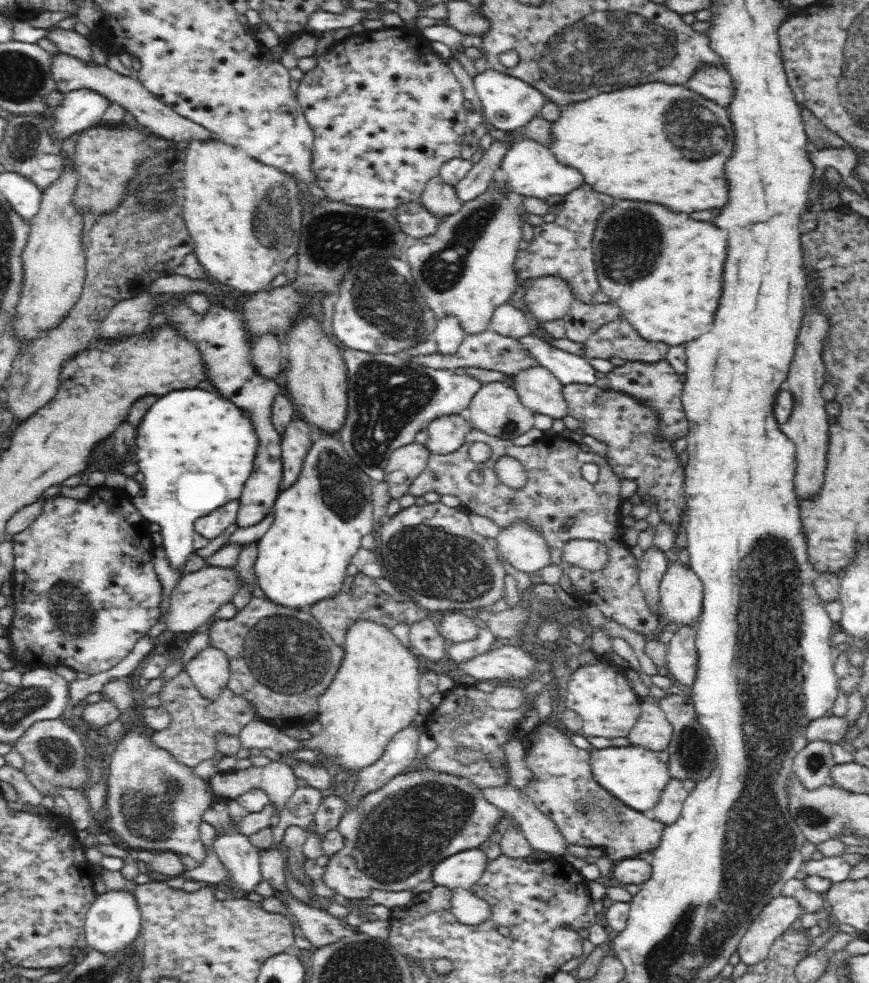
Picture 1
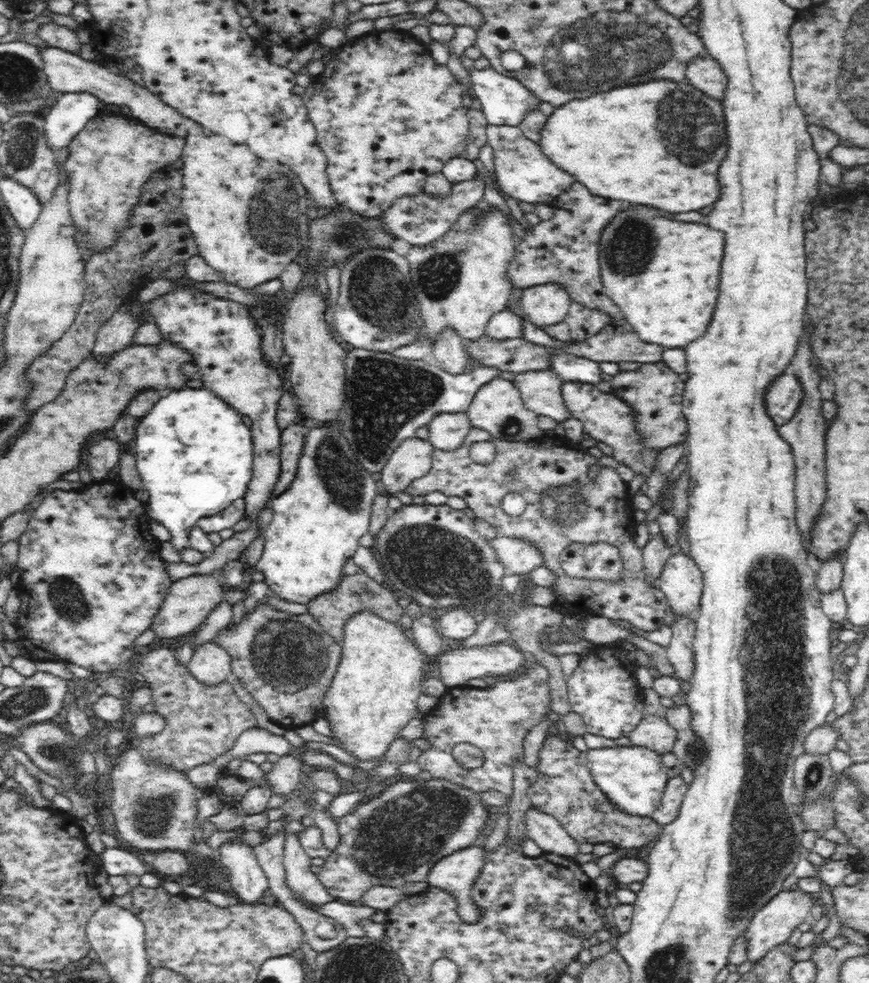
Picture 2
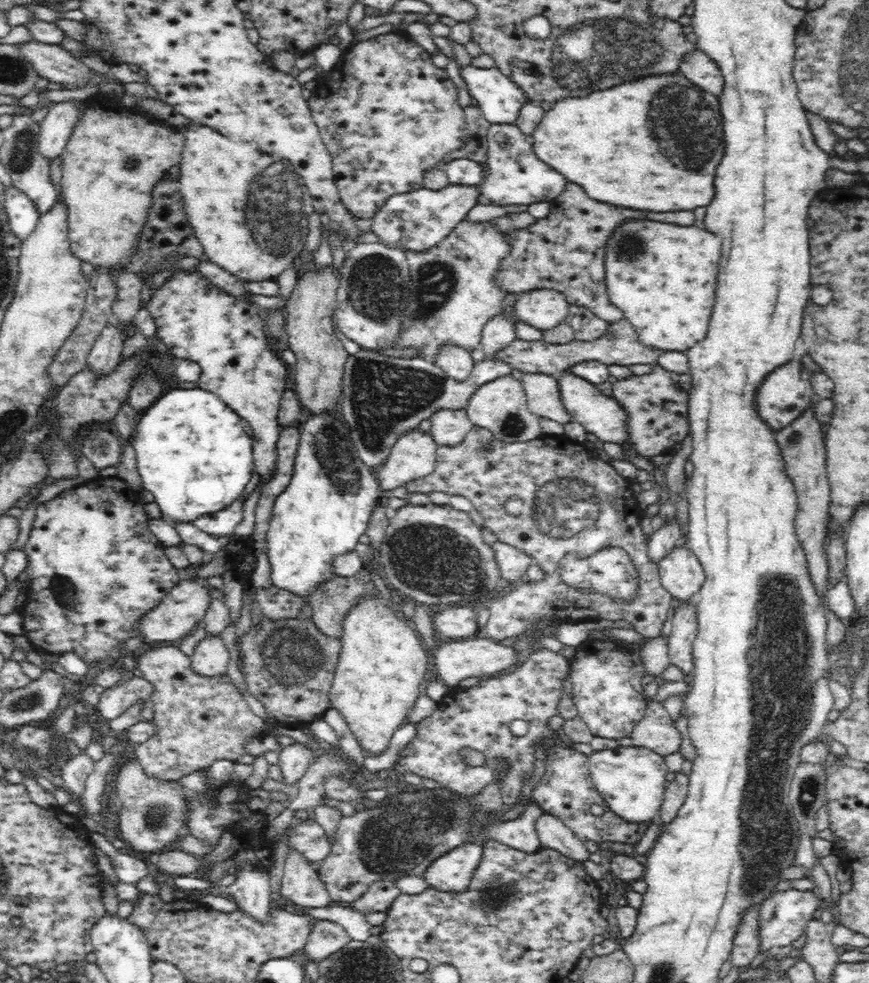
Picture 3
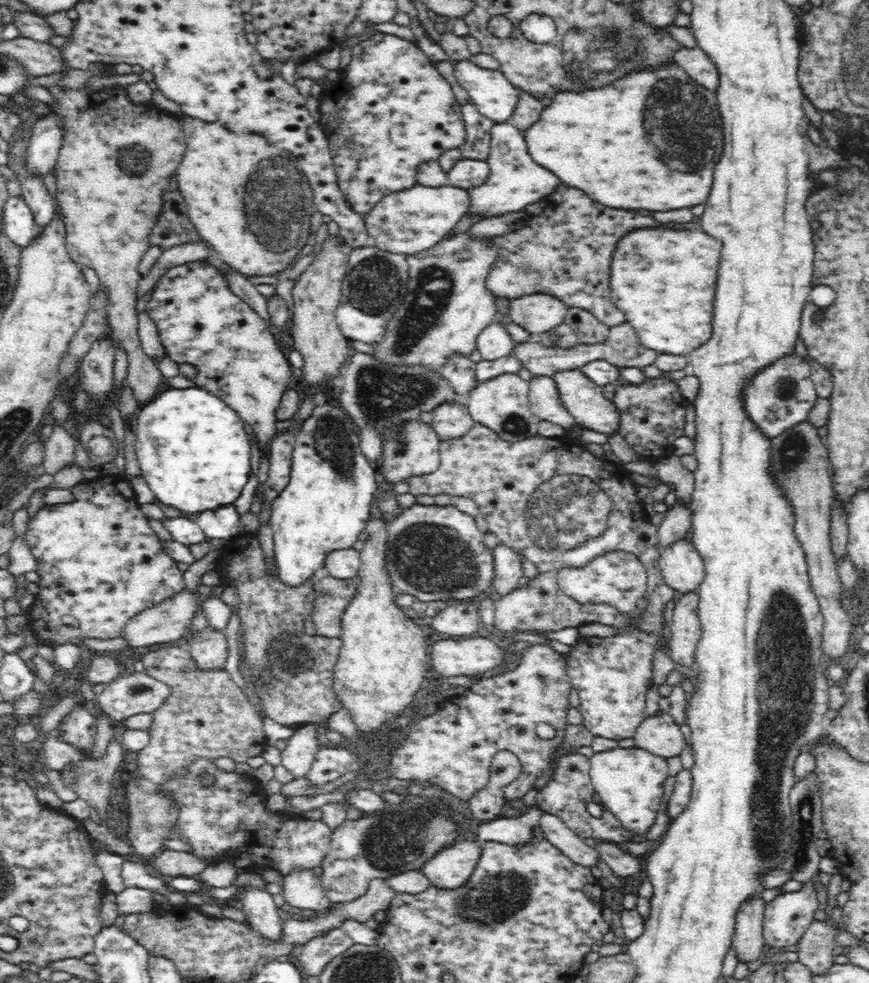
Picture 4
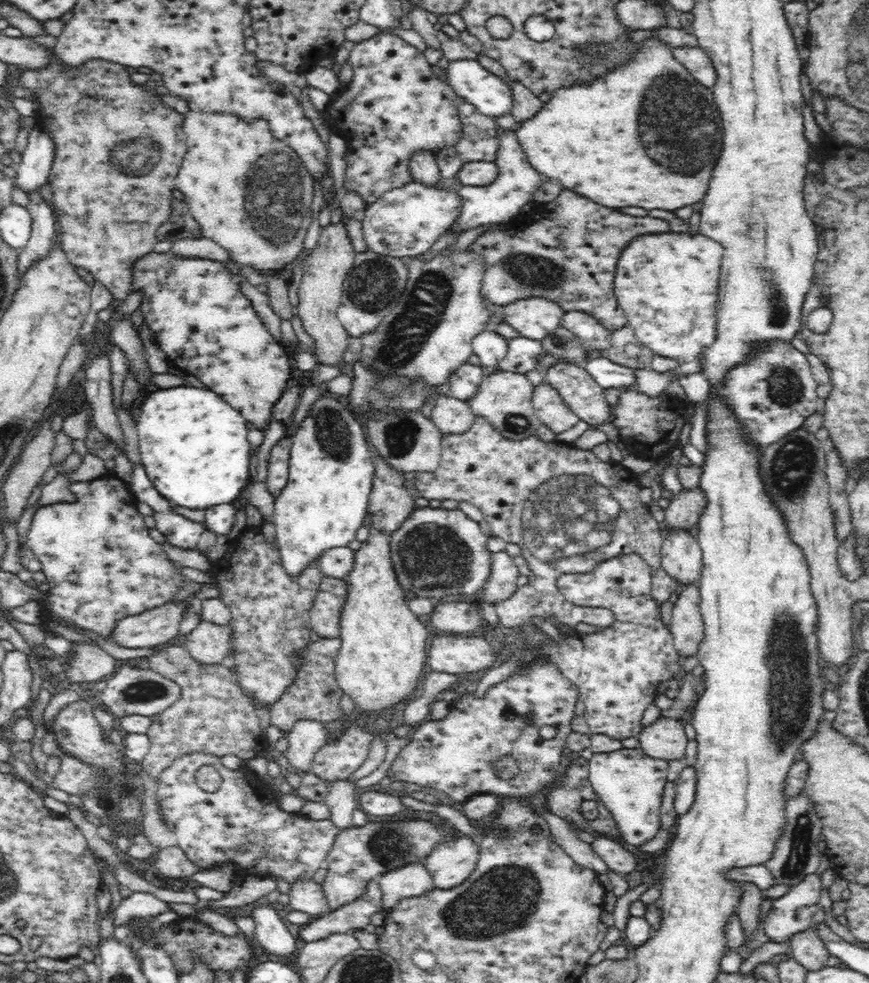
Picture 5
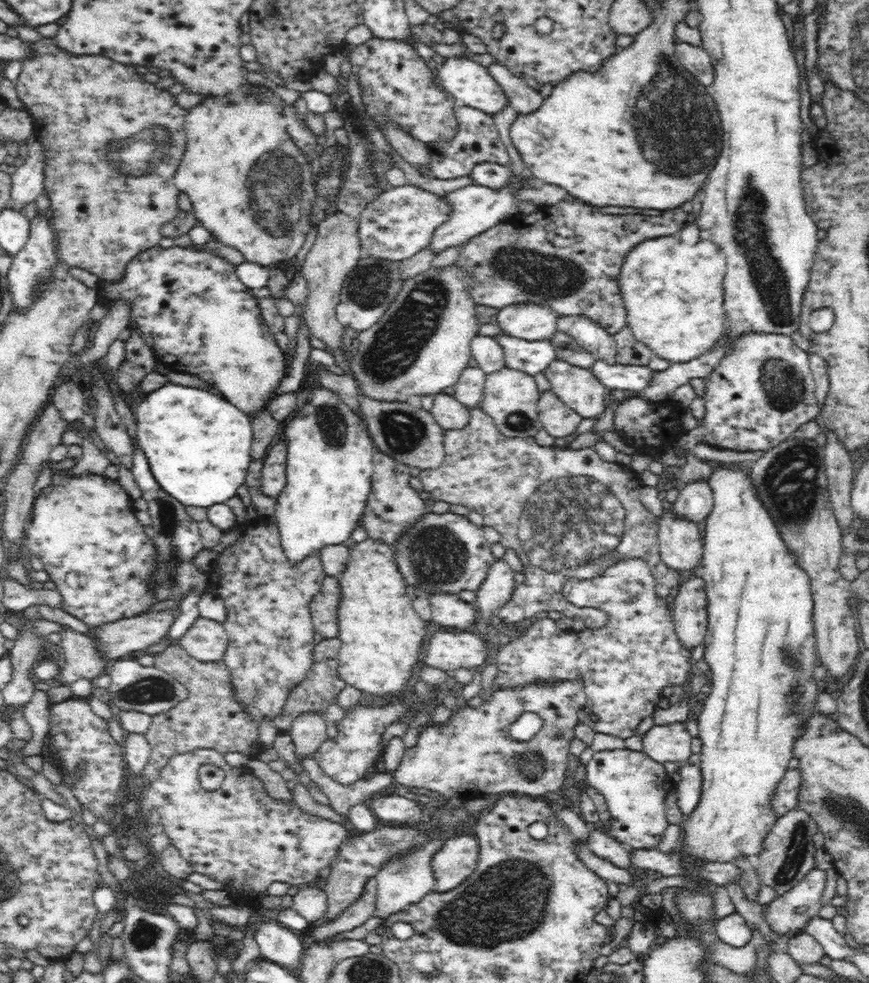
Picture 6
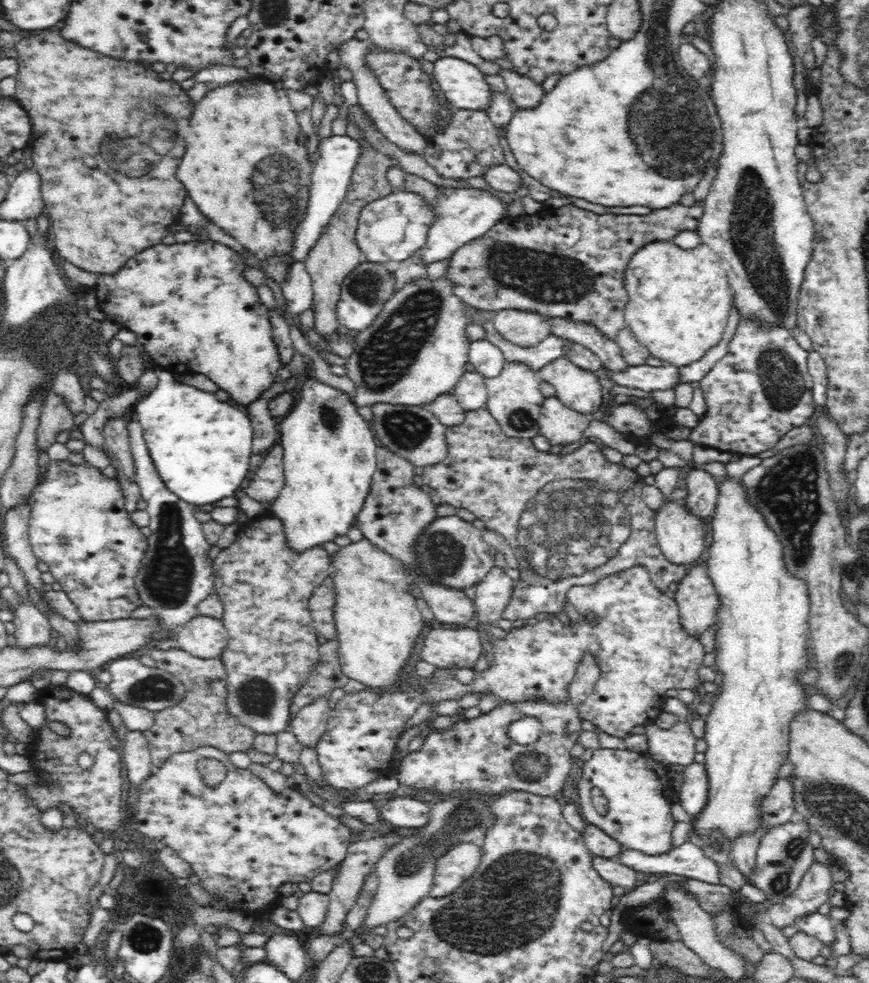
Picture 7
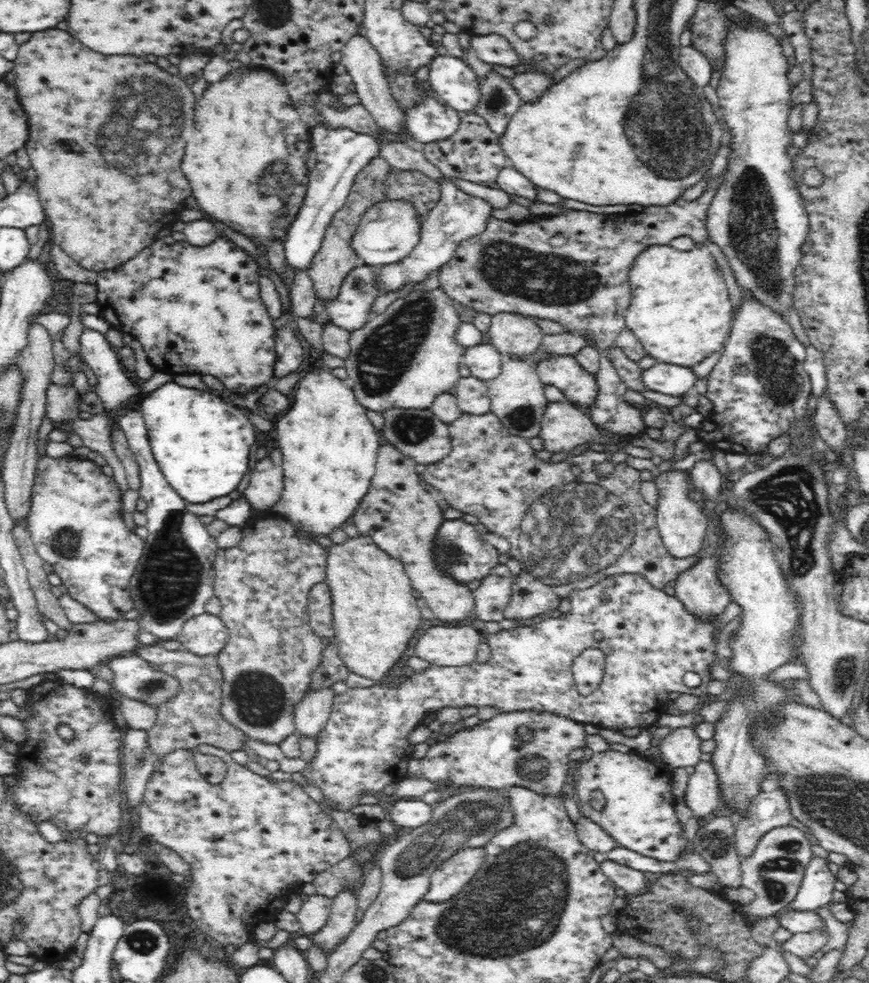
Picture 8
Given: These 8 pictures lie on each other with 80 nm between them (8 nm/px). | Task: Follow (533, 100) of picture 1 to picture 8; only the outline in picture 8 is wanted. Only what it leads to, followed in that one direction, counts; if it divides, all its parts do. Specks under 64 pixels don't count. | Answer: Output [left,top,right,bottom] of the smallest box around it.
[429,56,480,113]

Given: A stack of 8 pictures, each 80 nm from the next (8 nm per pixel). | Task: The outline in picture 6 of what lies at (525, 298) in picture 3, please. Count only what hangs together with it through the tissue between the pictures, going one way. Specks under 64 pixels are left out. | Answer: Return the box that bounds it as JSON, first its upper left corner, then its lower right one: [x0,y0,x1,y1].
[495,303,559,342]

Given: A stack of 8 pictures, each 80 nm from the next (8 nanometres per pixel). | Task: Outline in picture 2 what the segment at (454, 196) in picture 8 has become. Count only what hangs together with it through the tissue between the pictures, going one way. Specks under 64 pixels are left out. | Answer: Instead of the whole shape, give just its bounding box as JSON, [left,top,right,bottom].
[486,125,576,203]

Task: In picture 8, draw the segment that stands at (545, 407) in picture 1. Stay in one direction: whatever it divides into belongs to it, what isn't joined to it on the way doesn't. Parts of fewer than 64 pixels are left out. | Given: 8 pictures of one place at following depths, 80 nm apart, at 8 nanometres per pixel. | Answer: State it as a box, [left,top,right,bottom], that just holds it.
[539,402,613,454]

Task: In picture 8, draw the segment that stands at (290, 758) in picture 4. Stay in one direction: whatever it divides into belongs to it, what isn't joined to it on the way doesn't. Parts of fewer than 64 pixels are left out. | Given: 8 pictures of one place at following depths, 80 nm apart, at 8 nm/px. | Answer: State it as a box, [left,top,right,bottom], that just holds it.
[294,688,335,736]

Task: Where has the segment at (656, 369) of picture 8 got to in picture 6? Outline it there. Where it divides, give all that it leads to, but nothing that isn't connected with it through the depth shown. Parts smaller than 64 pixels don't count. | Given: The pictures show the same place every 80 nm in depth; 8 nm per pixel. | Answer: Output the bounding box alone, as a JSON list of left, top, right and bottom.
[591,360,654,390]

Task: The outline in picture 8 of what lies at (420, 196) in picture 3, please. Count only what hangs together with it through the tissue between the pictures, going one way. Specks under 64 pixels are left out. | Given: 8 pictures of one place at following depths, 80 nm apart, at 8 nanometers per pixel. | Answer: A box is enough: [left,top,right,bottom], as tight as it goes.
[350,199,420,266]

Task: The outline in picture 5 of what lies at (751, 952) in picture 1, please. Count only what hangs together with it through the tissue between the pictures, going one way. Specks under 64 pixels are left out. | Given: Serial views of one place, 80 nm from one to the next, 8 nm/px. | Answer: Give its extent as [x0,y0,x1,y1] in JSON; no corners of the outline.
[763,874,821,944]

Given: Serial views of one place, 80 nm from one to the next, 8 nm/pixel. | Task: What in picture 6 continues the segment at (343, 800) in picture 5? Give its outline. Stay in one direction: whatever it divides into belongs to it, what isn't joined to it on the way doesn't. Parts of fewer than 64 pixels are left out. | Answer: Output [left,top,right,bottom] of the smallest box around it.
[301,756,392,832]

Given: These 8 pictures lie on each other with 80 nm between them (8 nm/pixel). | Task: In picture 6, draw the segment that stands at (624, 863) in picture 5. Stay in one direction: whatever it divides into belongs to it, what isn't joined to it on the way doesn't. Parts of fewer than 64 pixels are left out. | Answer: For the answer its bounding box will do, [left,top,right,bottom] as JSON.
[585,827,630,868]

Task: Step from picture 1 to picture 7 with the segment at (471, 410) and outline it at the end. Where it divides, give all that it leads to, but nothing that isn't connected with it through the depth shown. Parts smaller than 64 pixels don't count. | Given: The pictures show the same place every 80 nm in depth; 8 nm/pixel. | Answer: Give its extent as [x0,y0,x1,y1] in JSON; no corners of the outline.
[485,362,545,439]

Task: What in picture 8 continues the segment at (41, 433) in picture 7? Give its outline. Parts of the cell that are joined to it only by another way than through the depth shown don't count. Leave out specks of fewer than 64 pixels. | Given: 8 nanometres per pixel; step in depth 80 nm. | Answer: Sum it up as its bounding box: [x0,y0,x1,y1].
[45,383,80,425]

